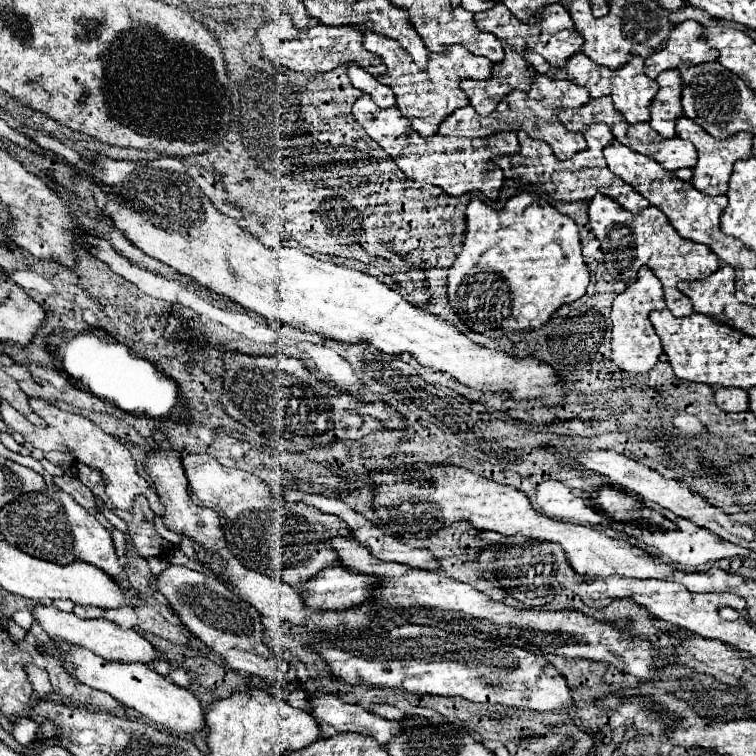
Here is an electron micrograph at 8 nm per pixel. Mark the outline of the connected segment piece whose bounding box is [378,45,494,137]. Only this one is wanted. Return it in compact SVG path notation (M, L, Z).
M452 45L448 53L440 53L440 55L430 53L430 61L428 61L426 71L418 69L416 63L410 63L406 67L406 71L402 71L400 75L388 73L386 77L382 77L378 81L388 85L394 91L398 109L412 121L412 129L422 137L432 137L438 133L438 125L450 113L454 113L454 109L466 107L470 103L466 93L460 89L460 81L462 79L484 81L486 77L490 77L492 67L494 65L486 57L476 57L468 49L464 49L462 45Z

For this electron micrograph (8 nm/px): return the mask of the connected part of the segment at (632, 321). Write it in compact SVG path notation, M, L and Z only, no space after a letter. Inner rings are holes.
M646 267L640 269L638 281L634 285L630 285L624 293L616 295L610 314L612 323L612 355L610 355L610 359L618 365L620 371L624 371L628 375L644 375L658 363L662 345L660 345L660 337L656 335L648 315L650 315L650 311L664 309L664 307L666 307L666 303L664 303L662 283L658 283L658 277L654 277L654 273Z

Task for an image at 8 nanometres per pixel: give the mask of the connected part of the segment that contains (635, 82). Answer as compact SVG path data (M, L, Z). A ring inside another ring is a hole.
M524 51L522 53L524 59L542 75L550 77L550 79L570 79L576 81L576 85L582 85L590 91L592 99L598 97L606 97L606 95L614 95L614 105L616 109L624 115L624 119L634 125L634 123L642 123L642 121L650 121L650 105L658 93L658 83L650 77L644 75L644 59L642 57L634 57L630 63L626 63L622 69L604 69L600 65L594 65L594 61L590 61L584 53L576 53L574 57L570 57L568 67L564 69L552 69L550 65L546 65L546 59L540 57L534 51Z

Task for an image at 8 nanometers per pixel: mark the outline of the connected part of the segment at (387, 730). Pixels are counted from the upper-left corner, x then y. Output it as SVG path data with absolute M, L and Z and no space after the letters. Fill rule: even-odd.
M318 693L318 697L310 699L308 711L316 717L316 721L324 721L340 733L354 731L360 735L370 735L382 747L388 745L390 737L396 737L396 733L404 733L402 723L378 717L378 715L362 709L360 705L348 705L336 695Z

